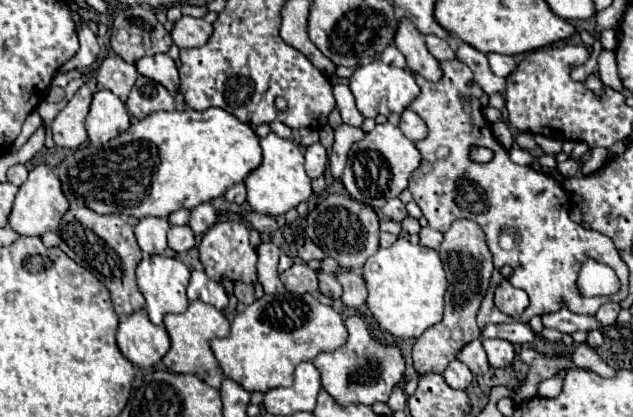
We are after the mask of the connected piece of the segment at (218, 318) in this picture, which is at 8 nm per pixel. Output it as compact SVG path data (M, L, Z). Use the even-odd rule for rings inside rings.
M200 300L190 302L190 306L184 314L166 314L164 326L166 326L166 332L172 342L168 354L162 358L162 362L168 370L172 370L176 374L196 374L202 378L206 372L216 368L216 358L212 354L212 348L208 346L208 340L224 338L230 332L230 322L224 318L224 314L220 310L216 310L214 306L200 302Z

